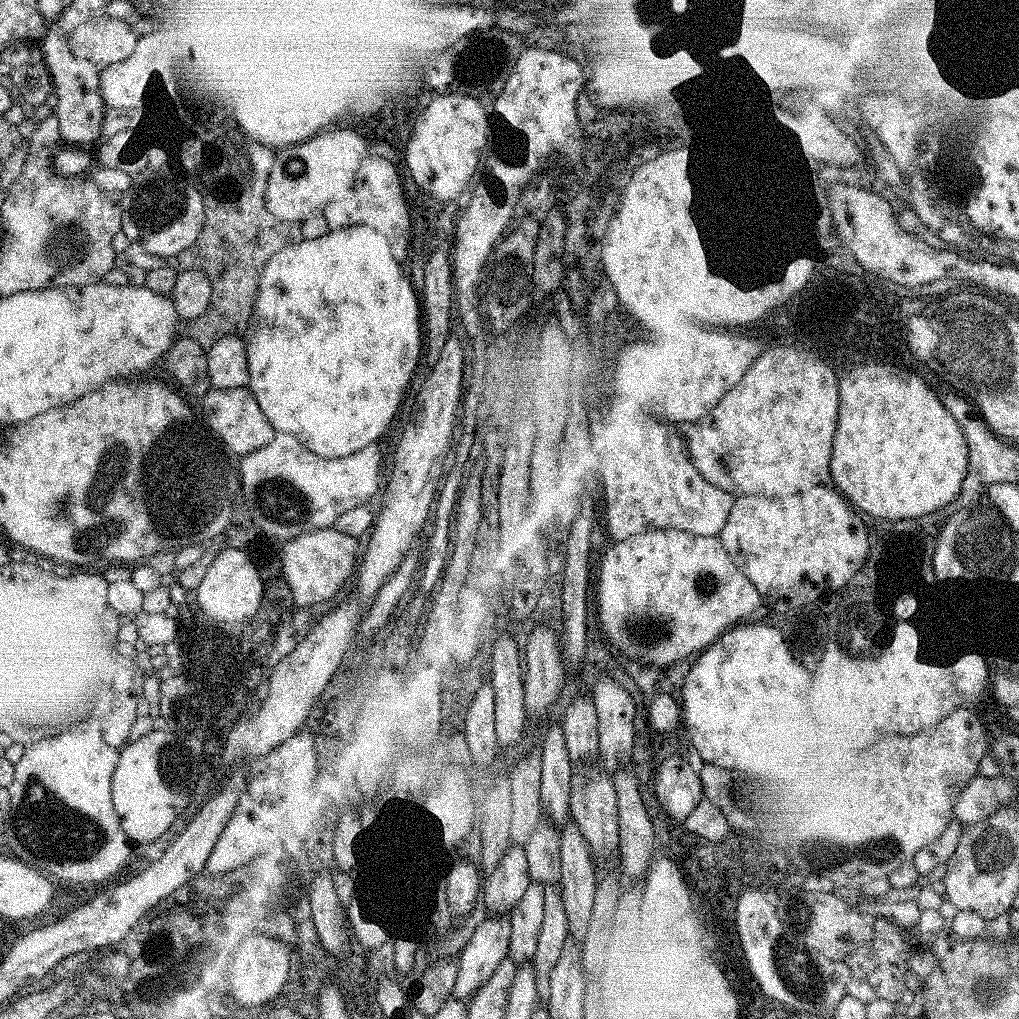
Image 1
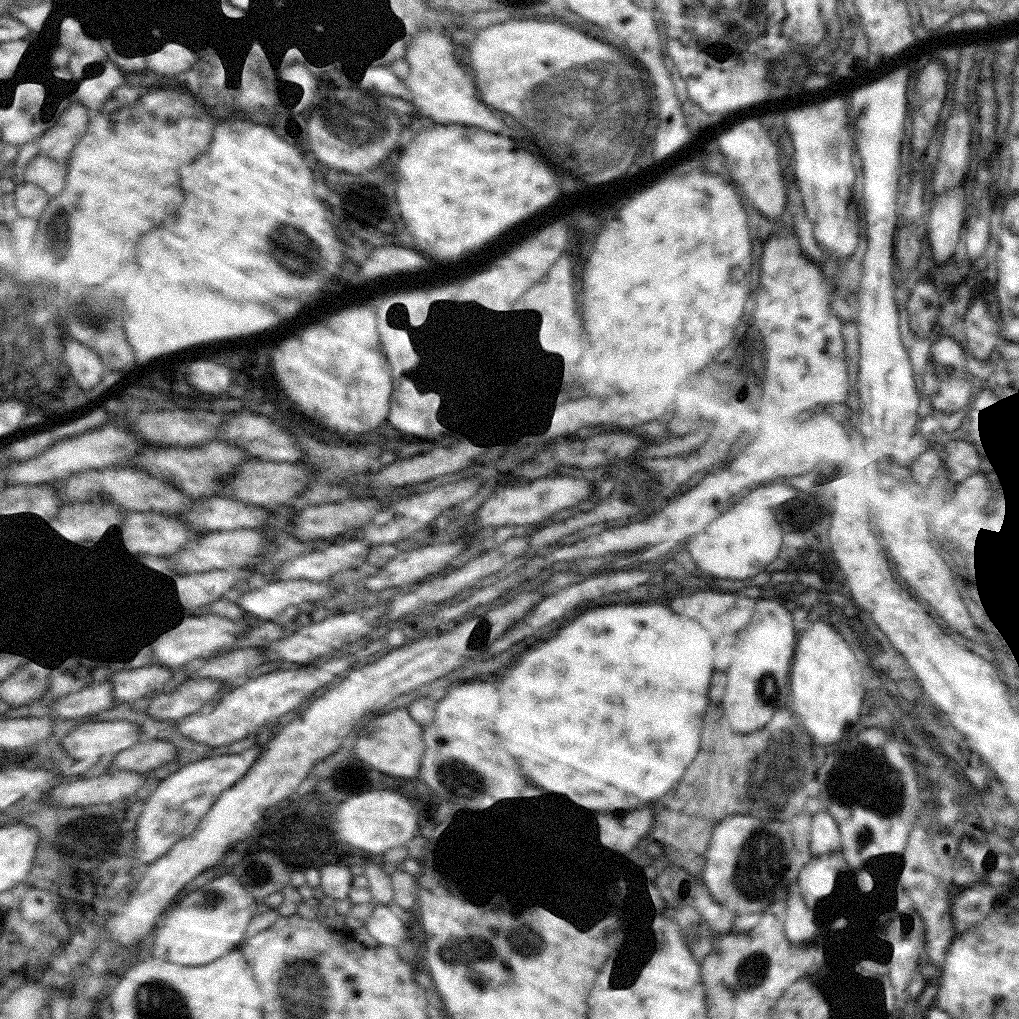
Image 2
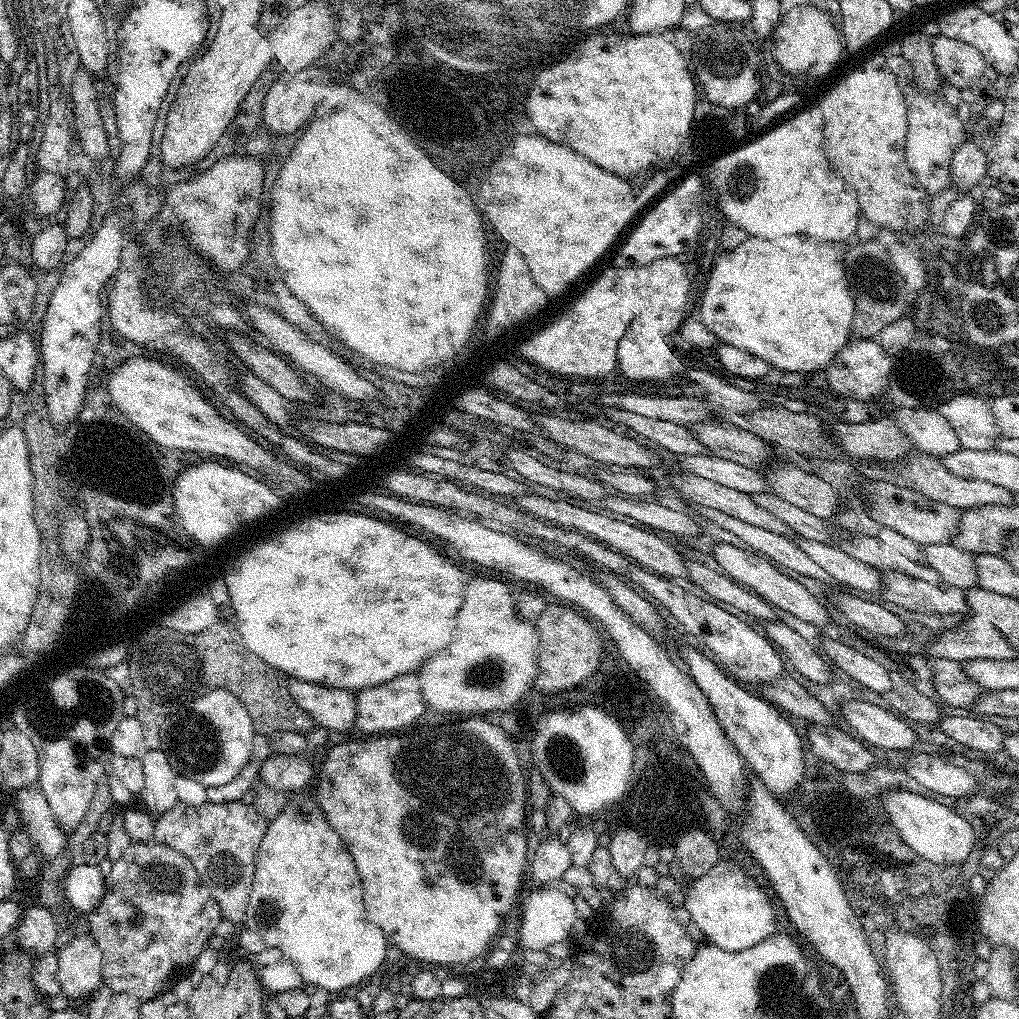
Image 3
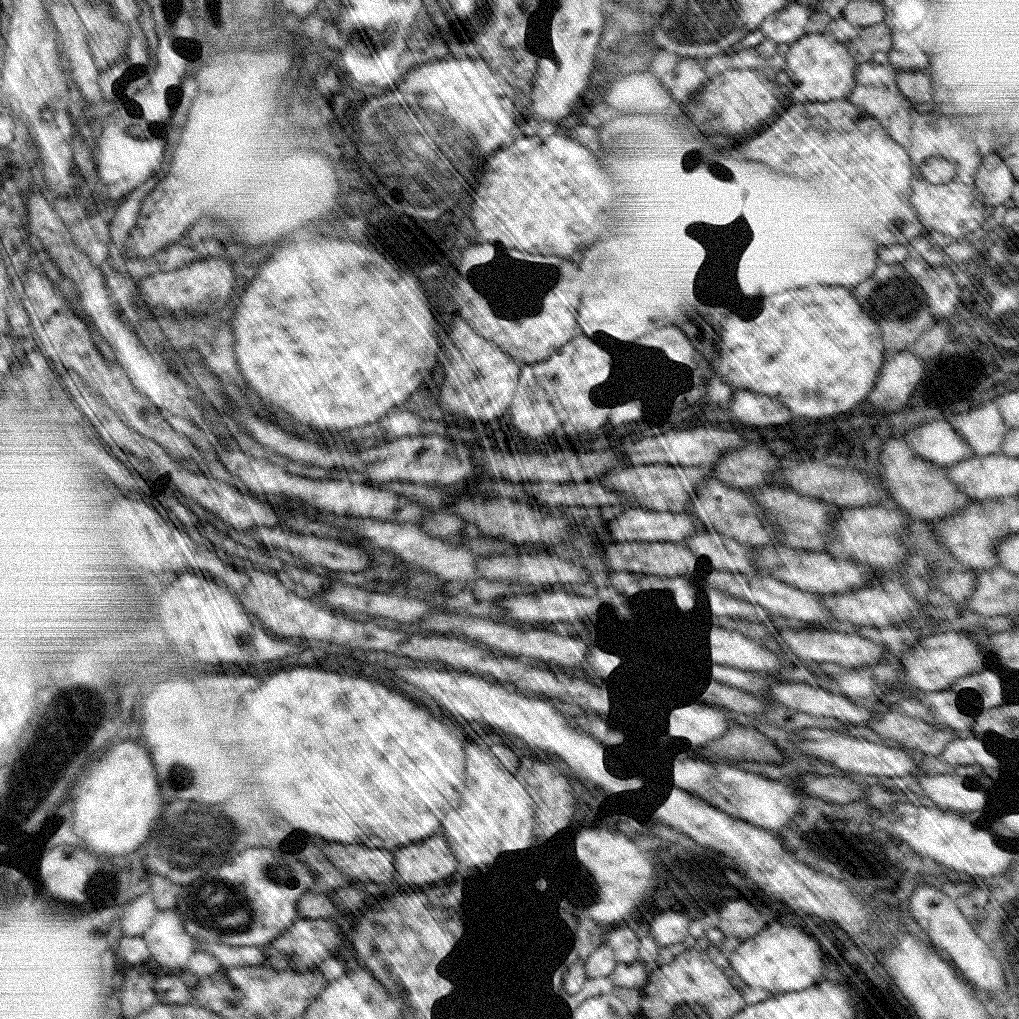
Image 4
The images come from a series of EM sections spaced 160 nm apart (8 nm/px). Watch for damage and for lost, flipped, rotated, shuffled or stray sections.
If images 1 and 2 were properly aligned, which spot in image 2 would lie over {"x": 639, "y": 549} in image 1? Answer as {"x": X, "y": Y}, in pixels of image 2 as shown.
{"x": 378, "y": 406}

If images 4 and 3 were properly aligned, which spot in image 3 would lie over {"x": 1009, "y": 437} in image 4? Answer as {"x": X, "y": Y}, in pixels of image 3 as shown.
{"x": 978, "y": 435}

